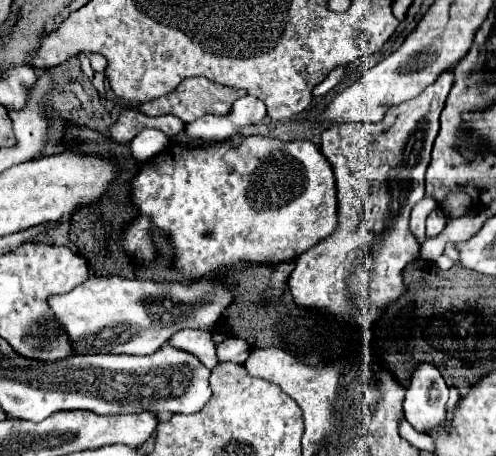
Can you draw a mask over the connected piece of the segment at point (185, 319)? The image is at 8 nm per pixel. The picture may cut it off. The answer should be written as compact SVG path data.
M230 275L202 277L190 283L90 277L70 293L50 297L48 305L68 331L76 353L148 355L160 349L180 329L210 331L234 299L232 285L234 279Z

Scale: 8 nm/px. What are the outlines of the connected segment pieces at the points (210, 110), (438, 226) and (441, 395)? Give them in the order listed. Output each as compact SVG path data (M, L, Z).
M192 77L192 79L182 81L172 93L164 95L160 99L142 103L140 111L144 111L146 115L176 115L184 123L192 123L192 121L196 121L198 117L204 117L204 115L228 115L232 105L234 105L234 101L240 99L242 95L246 95L246 93L236 89L236 87L212 83L212 81L202 79L202 77Z
M440 209L432 211L426 221L426 237L438 237L440 231L444 231L444 227L446 227L446 219L444 219L442 211Z
M418 365L406 389L404 417L418 433L432 433L446 419L448 387L432 365Z

